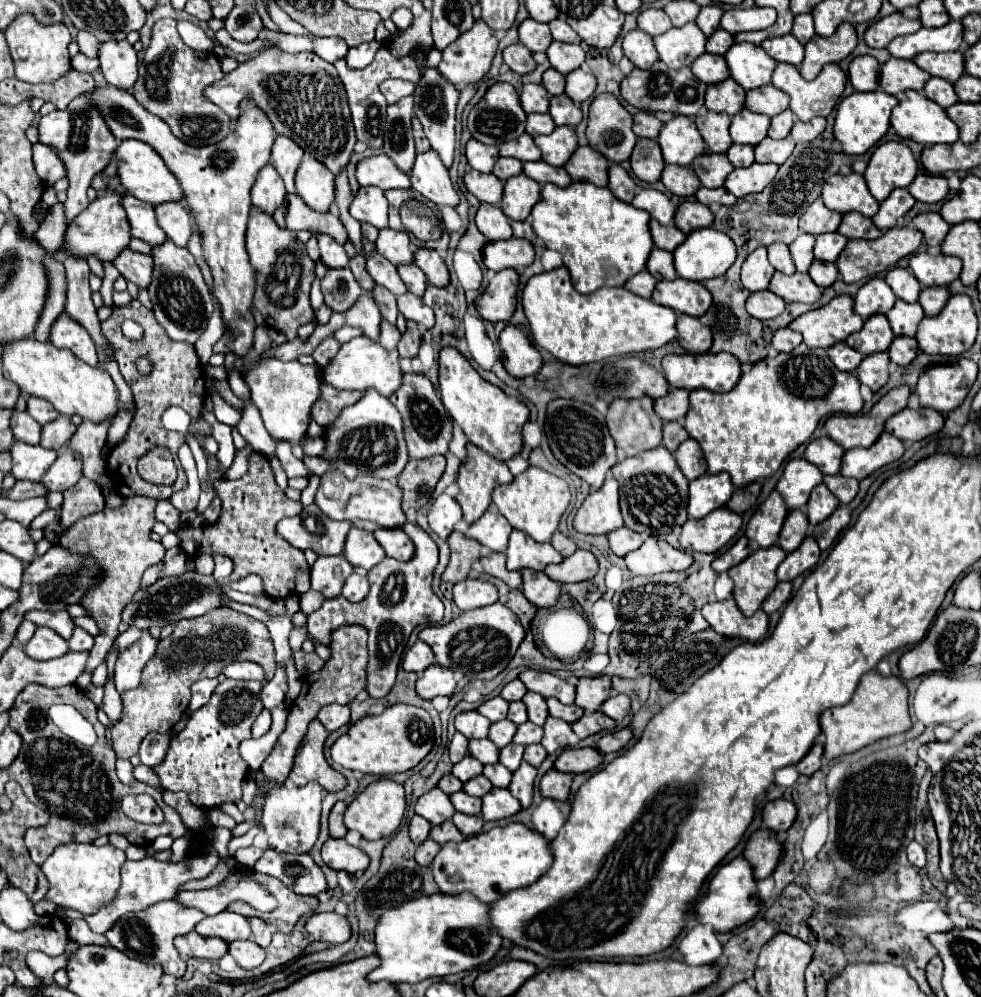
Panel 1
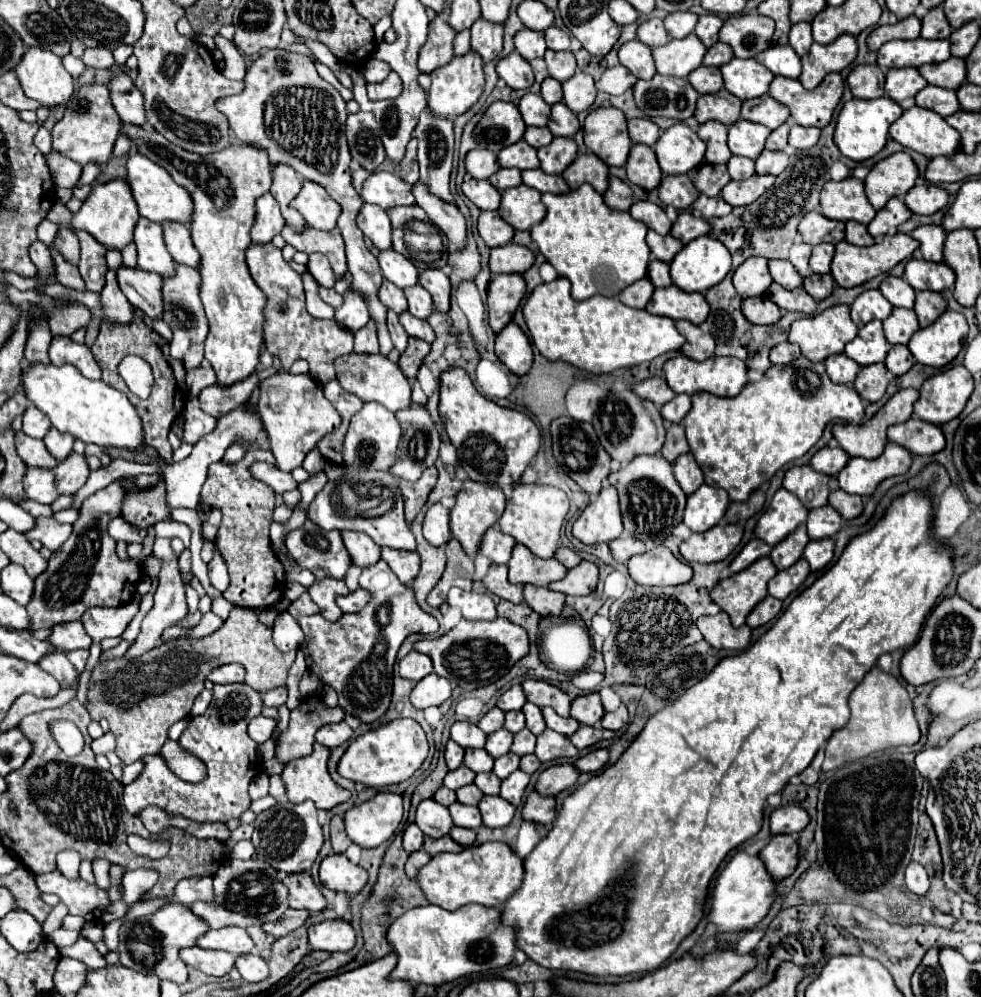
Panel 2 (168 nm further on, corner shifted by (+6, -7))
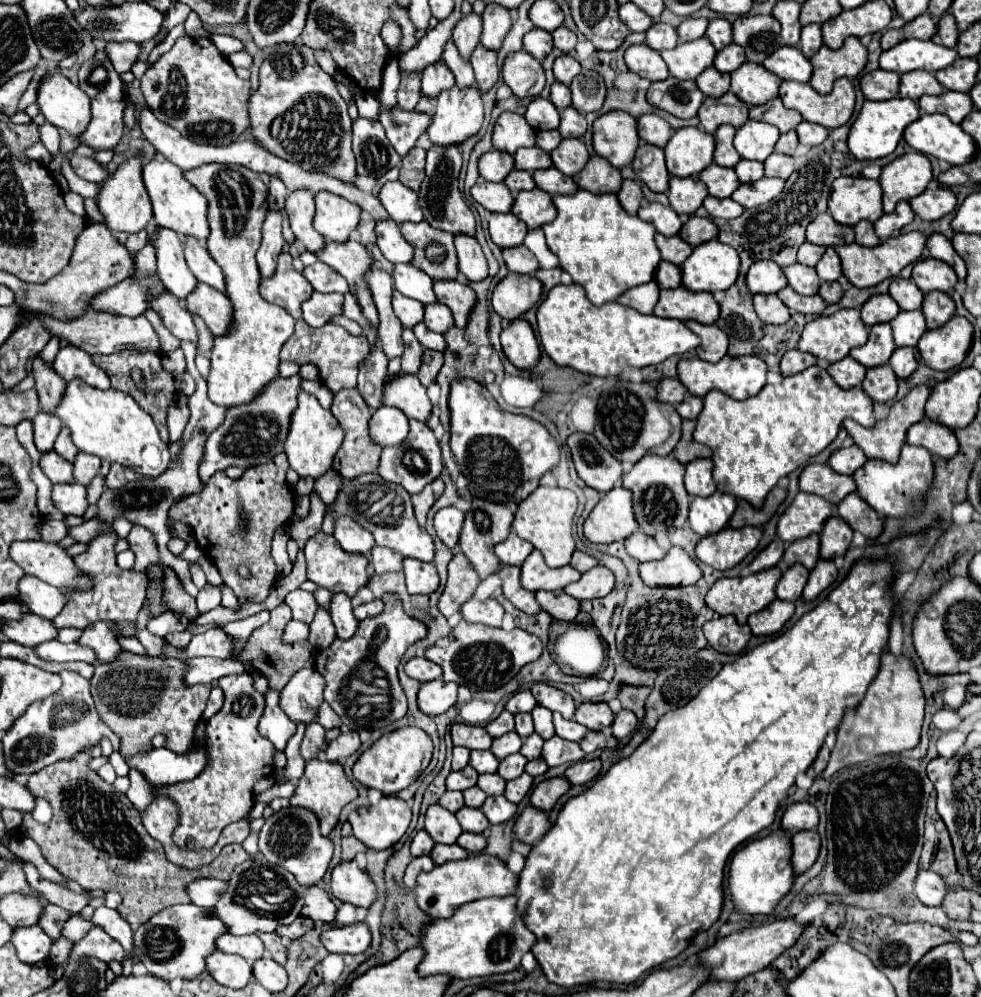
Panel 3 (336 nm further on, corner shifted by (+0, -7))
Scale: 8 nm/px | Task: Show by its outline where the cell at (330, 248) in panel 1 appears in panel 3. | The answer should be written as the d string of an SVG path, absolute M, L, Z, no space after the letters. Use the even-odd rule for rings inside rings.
M317 261L311 267L305 267L303 277L319 293L343 293L343 295L349 293L347 281L337 271L333 271L329 265L325 265L321 261Z

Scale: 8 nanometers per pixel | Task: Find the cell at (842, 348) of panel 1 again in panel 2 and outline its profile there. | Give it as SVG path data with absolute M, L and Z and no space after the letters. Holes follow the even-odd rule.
M843 353L827 357L825 359L825 367L827 367L827 373L829 373L829 377L831 377L833 383L847 383L847 385L853 383L855 375L861 369L853 359L849 359Z

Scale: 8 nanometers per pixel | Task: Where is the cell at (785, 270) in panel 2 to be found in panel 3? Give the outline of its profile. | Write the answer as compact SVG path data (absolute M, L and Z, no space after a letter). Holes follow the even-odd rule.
M793 263L789 267L783 269L787 279L789 279L789 285L799 293L799 295L815 295L819 291L819 277L817 277L817 271L813 267L807 267L807 265L801 265L801 263Z

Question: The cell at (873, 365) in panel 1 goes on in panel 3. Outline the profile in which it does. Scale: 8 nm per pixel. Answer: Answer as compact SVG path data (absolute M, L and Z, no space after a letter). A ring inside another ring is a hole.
M879 365L867 369L863 379L863 391L873 401L891 401L897 395L897 377L889 365Z

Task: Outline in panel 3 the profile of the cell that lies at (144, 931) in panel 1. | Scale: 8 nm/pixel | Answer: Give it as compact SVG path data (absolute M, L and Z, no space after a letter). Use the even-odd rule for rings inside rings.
M173 905L151 917L135 933L135 953L149 973L171 981L175 977L195 979L205 971L205 959L217 949L215 939L227 933L227 925L211 911L189 905Z

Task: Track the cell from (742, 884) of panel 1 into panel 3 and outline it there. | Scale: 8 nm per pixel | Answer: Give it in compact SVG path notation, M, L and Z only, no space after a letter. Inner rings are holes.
M777 829L763 839L747 843L733 855L729 865L729 893L733 897L735 911L747 915L767 915L775 909L775 905L789 893L795 879L791 853L791 839L785 835L785 829Z

